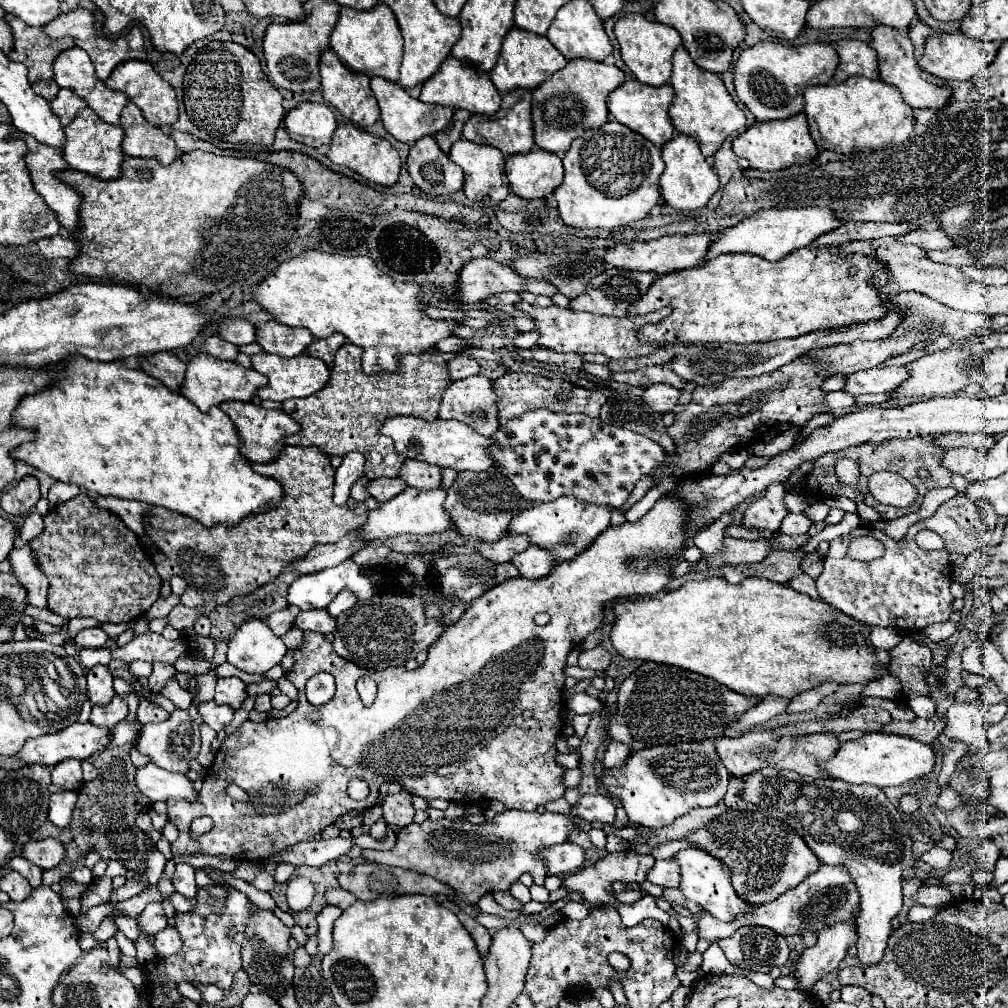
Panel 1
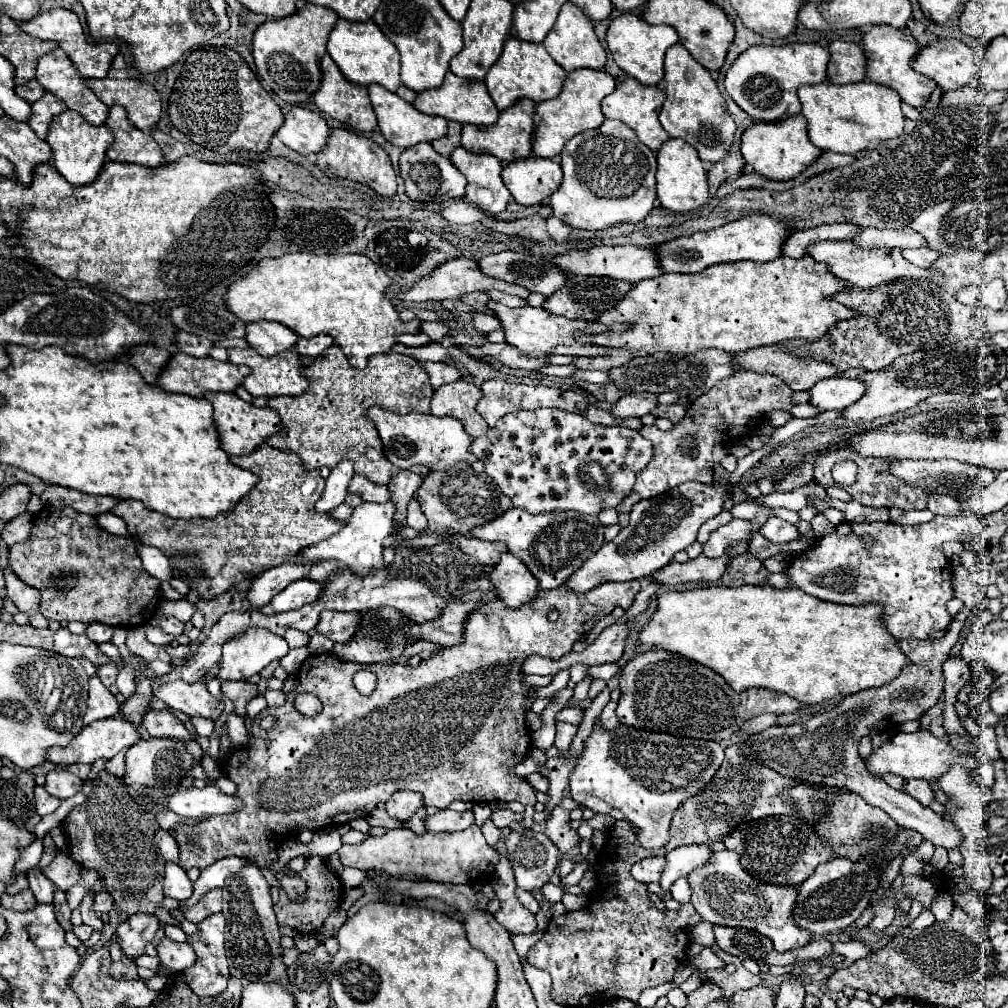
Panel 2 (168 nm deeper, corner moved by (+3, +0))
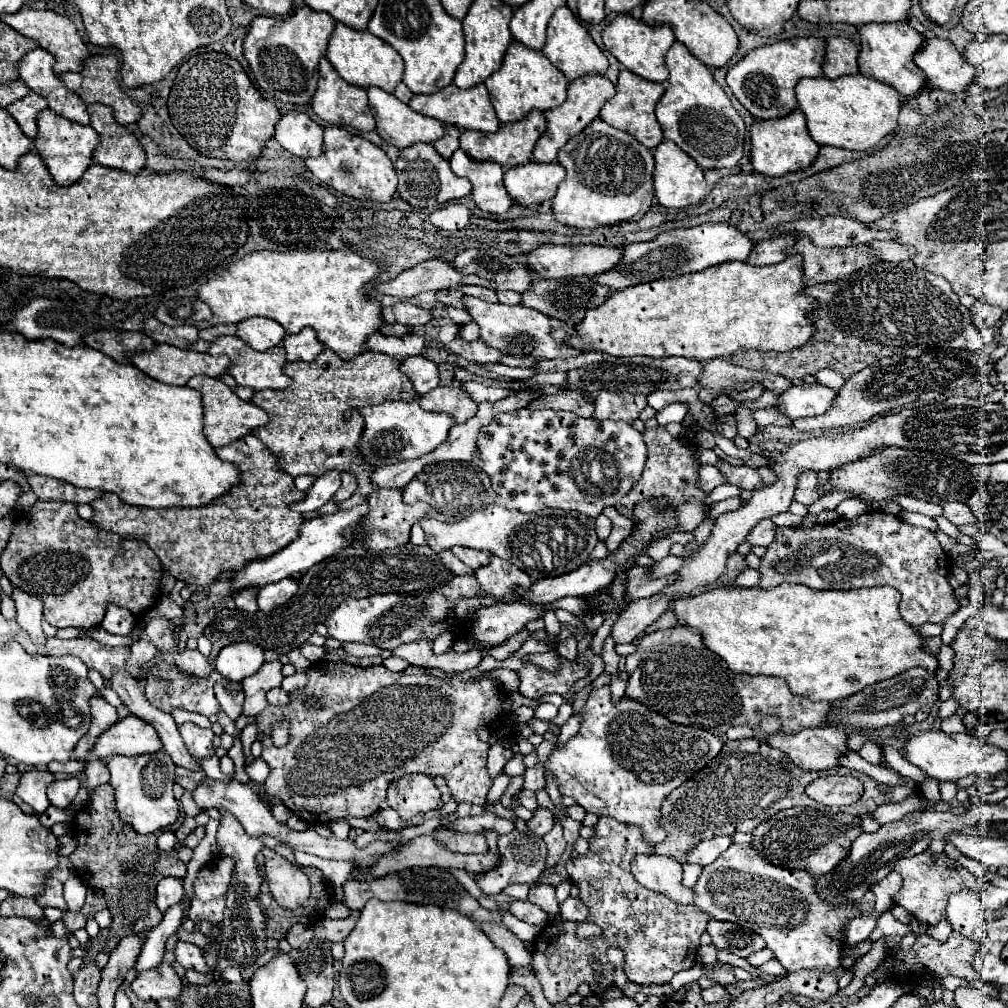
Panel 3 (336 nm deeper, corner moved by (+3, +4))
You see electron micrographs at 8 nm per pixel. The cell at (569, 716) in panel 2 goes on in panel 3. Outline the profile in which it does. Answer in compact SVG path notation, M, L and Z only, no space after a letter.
M541 703L541 705L535 709L535 715L533 715L533 719L551 721L555 715L557 715L557 707L555 707L555 705L551 705L551 703Z

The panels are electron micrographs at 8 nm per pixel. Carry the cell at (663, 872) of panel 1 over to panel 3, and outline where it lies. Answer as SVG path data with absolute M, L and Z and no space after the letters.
M721 835L721 837L713 837L713 839L707 839L707 841L701 841L701 845L697 845L693 851L687 853L687 863L709 865L721 853L725 853L731 843L733 843L733 837L729 837L729 835Z

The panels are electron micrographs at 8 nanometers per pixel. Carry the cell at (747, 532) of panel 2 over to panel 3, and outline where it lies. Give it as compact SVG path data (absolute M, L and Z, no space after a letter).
M669 555L669 557L665 557L665 559L661 559L661 561L657 561L655 565L651 565L649 567L649 573L653 573L653 577L665 577L665 575L671 575L671 573L675 573L681 565L683 565L683 557L673 557L673 555Z

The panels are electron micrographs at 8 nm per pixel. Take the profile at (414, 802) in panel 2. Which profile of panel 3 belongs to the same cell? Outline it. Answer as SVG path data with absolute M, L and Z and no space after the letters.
M405 775L397 781L391 781L387 789L387 803L403 819L411 819L419 813L429 813L441 809L441 793L429 775Z

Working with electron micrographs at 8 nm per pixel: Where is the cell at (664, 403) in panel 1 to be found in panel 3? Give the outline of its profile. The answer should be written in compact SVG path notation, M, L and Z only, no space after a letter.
M599 391L597 399L595 399L593 419L599 419L599 421L611 419L611 421L633 423L645 407L647 407L645 395Z

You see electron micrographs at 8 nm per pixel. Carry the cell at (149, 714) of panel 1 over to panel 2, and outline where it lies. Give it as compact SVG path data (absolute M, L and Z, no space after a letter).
M149 709L145 713L141 725L151 737L175 737L175 739L183 739L183 741L191 739L191 733L185 729L185 725L169 711Z

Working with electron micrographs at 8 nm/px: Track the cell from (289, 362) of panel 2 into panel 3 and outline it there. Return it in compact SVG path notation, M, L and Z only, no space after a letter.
M217 337L215 341L211 341L207 353L225 353L231 359L231 365L229 365L227 373L237 381L237 385L251 387L253 391L261 391L261 389L285 389L285 387L291 385L291 379L281 369L283 363L285 363L285 349L281 349L281 345L271 347L269 351L261 353L261 351L251 349L239 337Z

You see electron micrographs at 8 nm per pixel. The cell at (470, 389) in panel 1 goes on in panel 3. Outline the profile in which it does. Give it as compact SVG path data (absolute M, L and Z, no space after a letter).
M437 387L429 393L425 393L425 397L419 397L419 405L425 411L441 411L451 415L457 423L463 423L467 419L471 419L477 413L477 405L475 401L461 389L453 389L453 387Z

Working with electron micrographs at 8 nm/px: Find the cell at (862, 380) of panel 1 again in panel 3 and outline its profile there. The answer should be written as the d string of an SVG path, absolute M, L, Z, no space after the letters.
M803 383L799 387L789 387L785 393L781 393L775 407L781 415L795 421L799 417L815 417L825 413L831 407L835 395L837 393L833 389L823 387L819 383Z

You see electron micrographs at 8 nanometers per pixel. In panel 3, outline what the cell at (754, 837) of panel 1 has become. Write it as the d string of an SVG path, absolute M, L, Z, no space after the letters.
M791 807L769 821L761 823L753 831L753 847L773 865L789 869L805 869L813 875L831 873L849 853L851 843L861 835L857 829L857 817L849 813L819 811L813 807Z

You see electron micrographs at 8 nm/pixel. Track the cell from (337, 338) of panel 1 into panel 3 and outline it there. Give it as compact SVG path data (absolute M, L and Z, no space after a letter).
M305 327L297 335L283 337L283 349L287 351L287 361L313 361L321 351L323 345L317 341L317 335L313 329Z

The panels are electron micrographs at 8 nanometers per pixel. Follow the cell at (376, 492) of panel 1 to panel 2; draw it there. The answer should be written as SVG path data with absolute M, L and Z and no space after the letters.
M355 475L349 483L349 493L357 493L363 497L363 501L373 501L373 503L385 503L391 499L391 493L389 493L389 487L385 485L375 485L373 481L361 477L361 475Z

